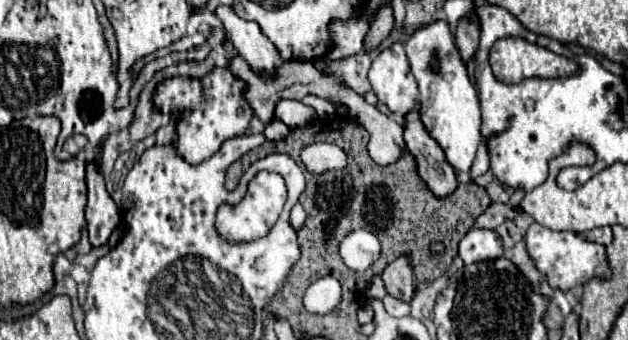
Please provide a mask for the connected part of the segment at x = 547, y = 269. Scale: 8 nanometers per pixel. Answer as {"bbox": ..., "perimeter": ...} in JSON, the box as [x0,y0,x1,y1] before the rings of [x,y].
{"bbox":[526,223,610,291],"perimeter":[[[532,223],[526,231],[526,251],[534,261],[534,267],[546,275],[552,289],[570,291],[582,287],[592,279],[610,279],[610,267],[606,259],[606,247],[584,239],[574,231],[552,231],[538,223]]]}

